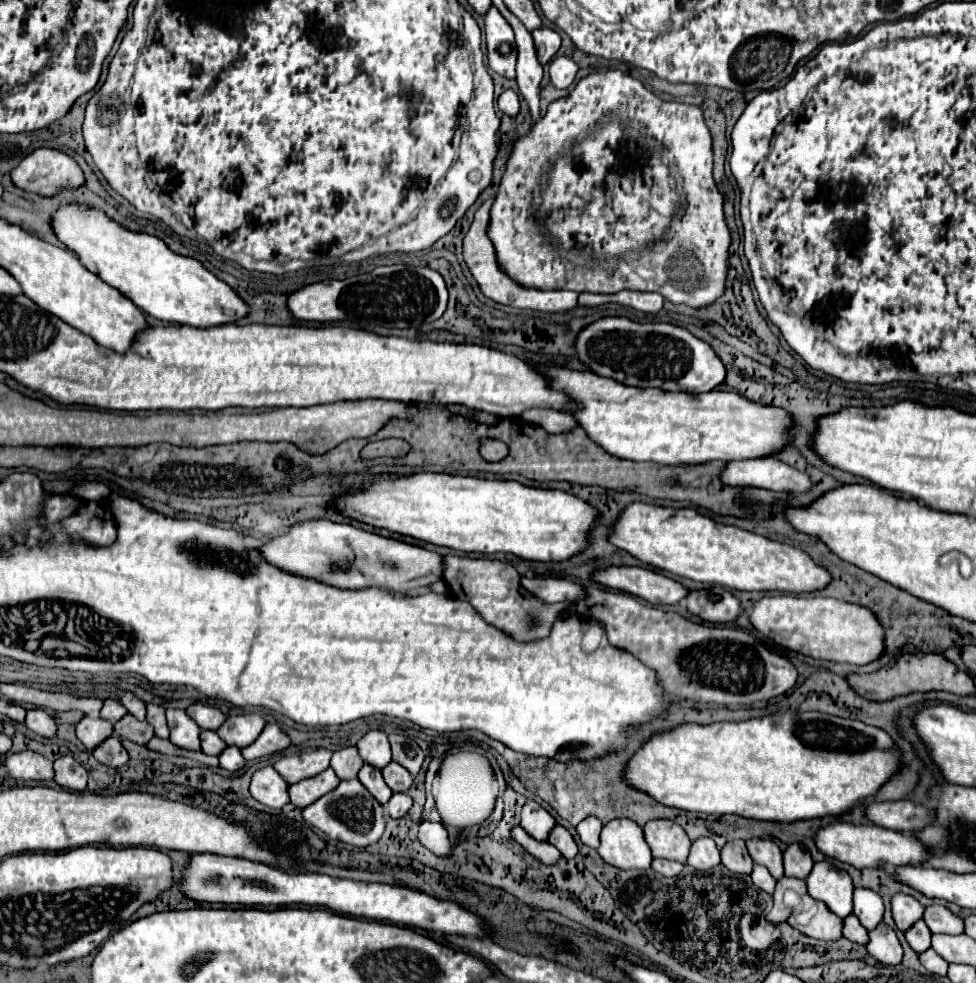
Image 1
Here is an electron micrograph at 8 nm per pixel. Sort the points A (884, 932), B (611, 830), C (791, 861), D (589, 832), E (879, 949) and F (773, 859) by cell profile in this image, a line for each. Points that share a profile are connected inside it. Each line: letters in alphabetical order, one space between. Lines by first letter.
A E
B
C
D
F

